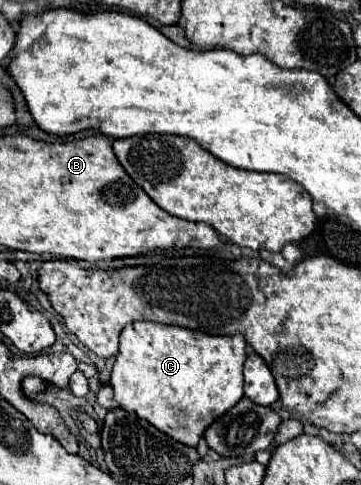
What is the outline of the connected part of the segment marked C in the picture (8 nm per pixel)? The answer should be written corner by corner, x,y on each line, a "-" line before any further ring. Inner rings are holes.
132,322
120,334
120,350
112,368
110,386
114,400
126,412
136,412
142,420
152,422
154,428
172,440
196,448
204,438
206,428
222,418
244,396
242,392
242,364
248,356
242,334
210,336
180,326
164,326
154,322

